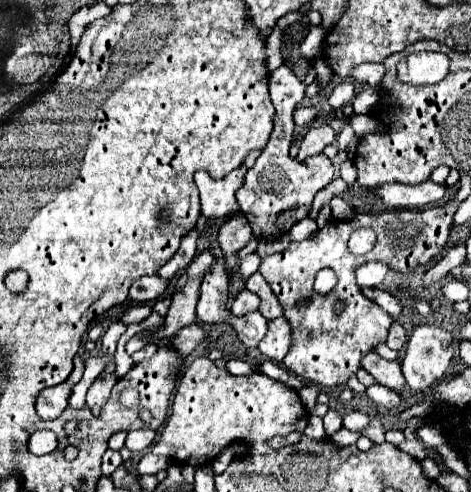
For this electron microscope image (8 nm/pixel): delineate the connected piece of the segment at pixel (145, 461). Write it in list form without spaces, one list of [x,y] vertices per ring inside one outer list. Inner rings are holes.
[[[147,453],[147,455],[139,461],[137,471],[139,471],[139,475],[147,475],[147,473],[153,473],[153,475],[155,475],[155,473],[159,473],[159,471],[167,469],[169,465],[171,465],[171,459],[169,459],[169,457]]]

